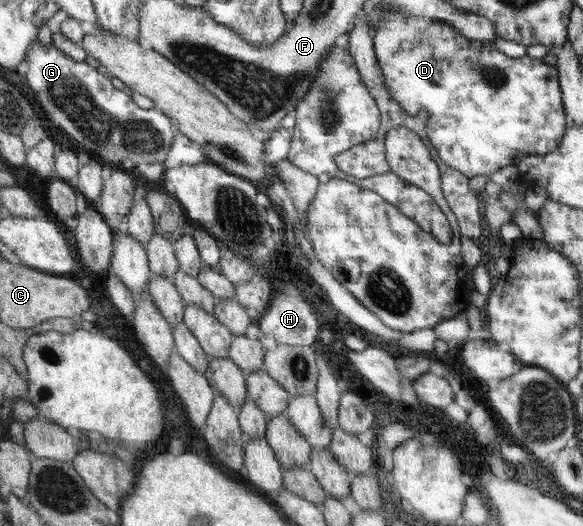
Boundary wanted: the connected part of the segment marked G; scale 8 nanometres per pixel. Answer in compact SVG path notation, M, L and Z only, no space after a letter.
M33 42L24 61L28 66L26 80L35 94L32 101L60 130L78 140L82 150L102 158L110 168L124 171L144 162L166 160L177 134L172 120L156 106L151 110L138 108L128 94L116 89L96 68L84 61L76 62L53 44Z

